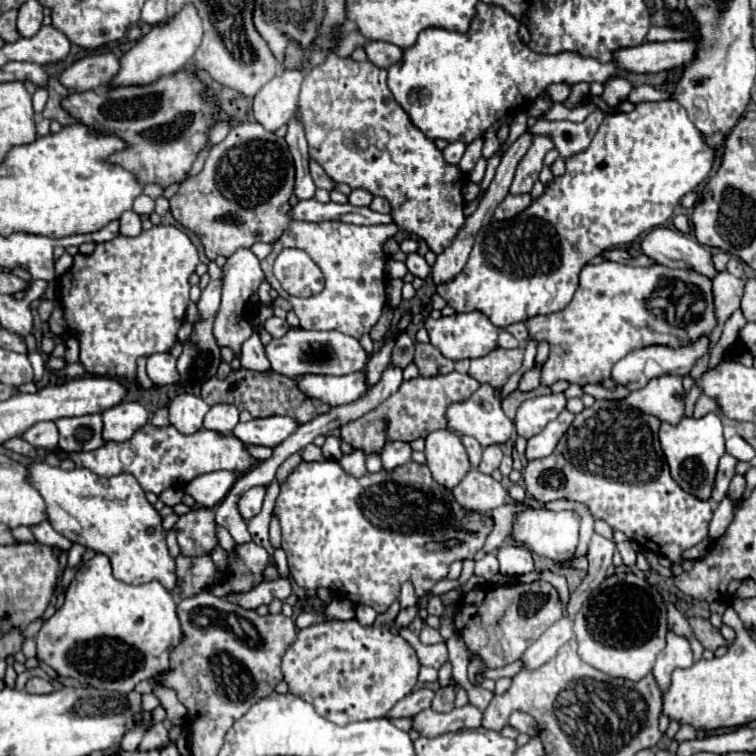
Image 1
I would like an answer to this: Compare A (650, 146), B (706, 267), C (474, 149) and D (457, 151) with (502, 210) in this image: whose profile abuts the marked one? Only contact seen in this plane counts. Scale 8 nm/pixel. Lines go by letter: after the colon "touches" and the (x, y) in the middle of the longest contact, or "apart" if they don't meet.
A: touches (514, 216)
B: apart
C: apart
D: apart

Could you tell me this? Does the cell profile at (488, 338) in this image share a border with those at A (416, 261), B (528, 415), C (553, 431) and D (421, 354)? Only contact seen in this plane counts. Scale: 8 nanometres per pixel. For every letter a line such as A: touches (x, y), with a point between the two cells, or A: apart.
A: apart
B: apart
C: apart
D: touches (440, 352)

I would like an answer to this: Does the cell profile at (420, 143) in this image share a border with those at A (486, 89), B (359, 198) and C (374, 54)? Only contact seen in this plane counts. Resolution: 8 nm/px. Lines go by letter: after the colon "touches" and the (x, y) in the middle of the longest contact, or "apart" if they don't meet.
A: touches (404, 109)
B: touches (365, 190)
C: touches (376, 65)

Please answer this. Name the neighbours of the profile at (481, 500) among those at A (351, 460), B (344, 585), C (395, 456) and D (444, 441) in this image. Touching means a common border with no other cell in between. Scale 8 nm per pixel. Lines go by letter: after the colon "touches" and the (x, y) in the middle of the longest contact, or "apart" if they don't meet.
A: apart
B: touches (467, 507)
C: apart
D: touches (462, 478)

